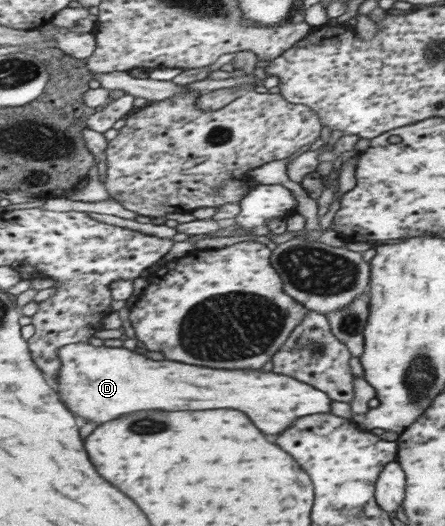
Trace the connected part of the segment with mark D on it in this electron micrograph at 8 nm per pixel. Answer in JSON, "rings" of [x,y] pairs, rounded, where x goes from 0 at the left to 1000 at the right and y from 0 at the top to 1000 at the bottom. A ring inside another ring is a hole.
{"rings":[[[196,650],[155,654],[133,667],[142,692],[133,747],[146,755],[155,778],[178,785],[196,804],[231,808],[272,789],[335,778],[537,778],[569,793],[569,804],[591,823],[622,827],[672,793],[744,781],[748,759],[726,741],[622,709],[465,702],[402,686],[348,686],[281,660],[213,658]]]}

